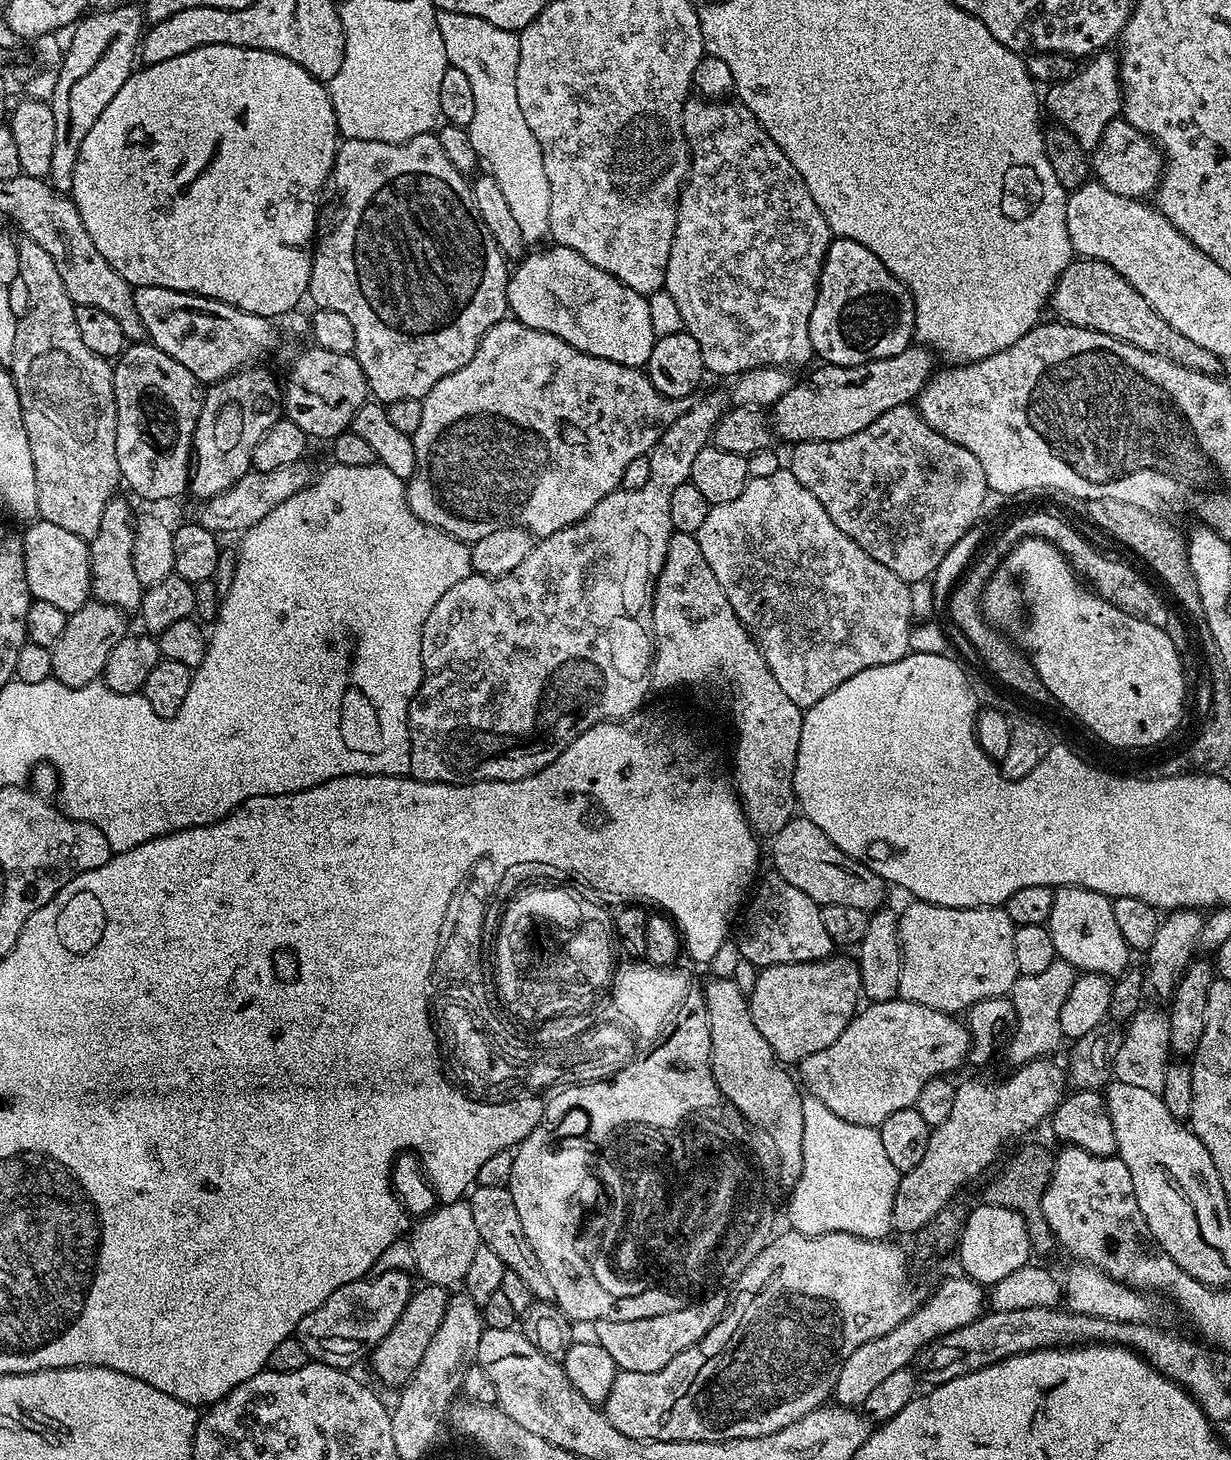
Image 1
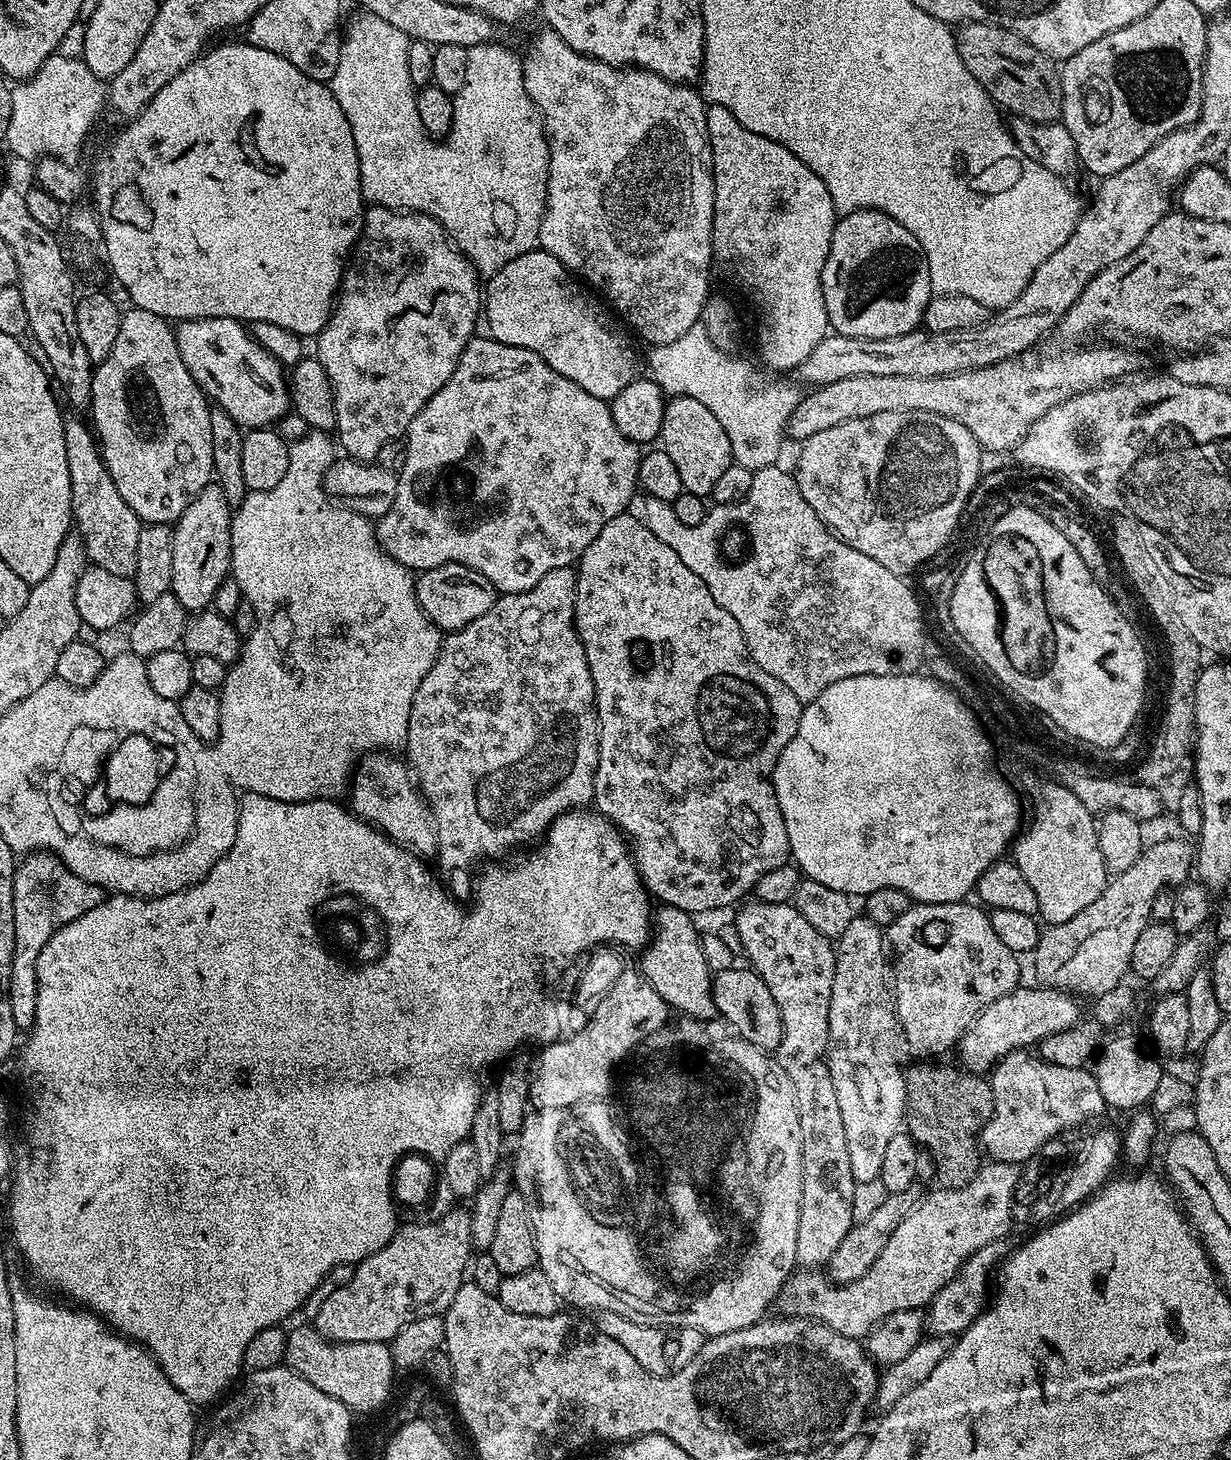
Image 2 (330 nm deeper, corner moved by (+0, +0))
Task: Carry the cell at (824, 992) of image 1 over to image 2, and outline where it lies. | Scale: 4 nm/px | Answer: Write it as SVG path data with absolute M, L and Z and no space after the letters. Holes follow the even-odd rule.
M734 966L730 970L722 970L712 977L712 997L717 1013L733 1028L735 1035L741 1040L748 1040L754 1046L765 1050L775 1050L782 1038L782 1014L778 1014L778 1002L774 1002L774 994L770 994L770 986L762 982L760 975L751 967Z

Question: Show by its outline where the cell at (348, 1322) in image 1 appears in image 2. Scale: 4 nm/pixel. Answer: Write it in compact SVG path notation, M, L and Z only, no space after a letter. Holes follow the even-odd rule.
M457 1206L450 1214L437 1220L424 1220L420 1224L401 1223L390 1242L382 1246L382 1250L370 1254L353 1267L350 1282L334 1290L334 1294L330 1294L326 1302L322 1302L322 1310L318 1310L314 1317L314 1326L318 1331L327 1340L338 1344L379 1340L391 1342L410 1322L443 1314L450 1302L454 1302L454 1294L458 1294L458 1290L466 1282L466 1273L474 1256L470 1230L471 1214L462 1208Z

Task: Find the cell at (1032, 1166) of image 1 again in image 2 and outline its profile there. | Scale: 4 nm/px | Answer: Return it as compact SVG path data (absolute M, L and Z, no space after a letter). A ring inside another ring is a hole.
M916 1062L904 1068L906 1084L906 1110L904 1122L907 1131L921 1149L929 1151L936 1167L935 1183L942 1188L961 1188L966 1186L980 1172L982 1167L982 1149L980 1131L992 1117L994 1094L991 1083L983 1075L965 1070L963 1067L951 1068L944 1062Z

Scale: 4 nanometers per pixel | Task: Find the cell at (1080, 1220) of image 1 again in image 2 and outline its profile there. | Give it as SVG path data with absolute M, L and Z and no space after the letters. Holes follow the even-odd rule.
M1028 1050L1011 1052L991 1069L992 1117L984 1124L979 1138L983 1155L989 1161L1023 1166L1055 1136L1106 1112L1096 1077L1088 1068L1056 1066L1039 1054L1032 1054Z

